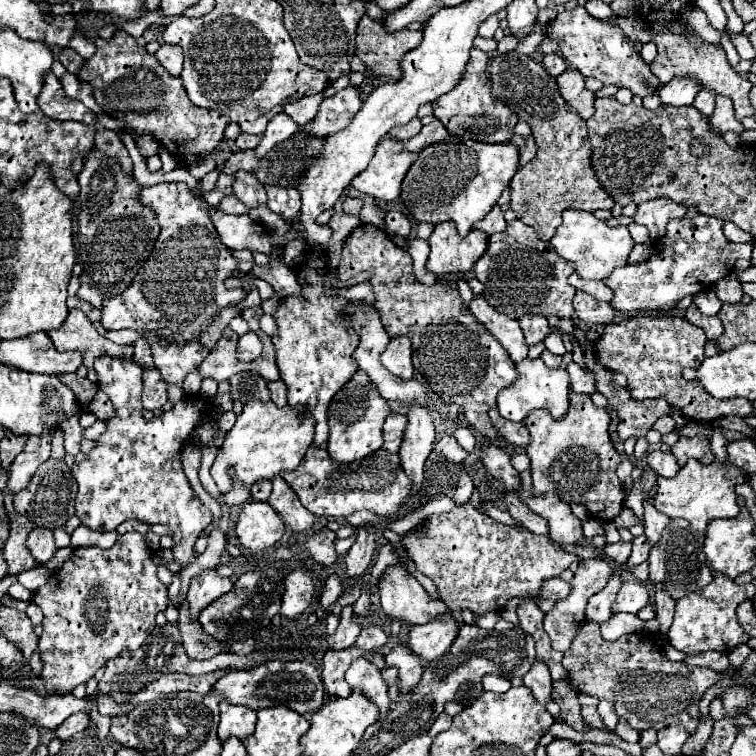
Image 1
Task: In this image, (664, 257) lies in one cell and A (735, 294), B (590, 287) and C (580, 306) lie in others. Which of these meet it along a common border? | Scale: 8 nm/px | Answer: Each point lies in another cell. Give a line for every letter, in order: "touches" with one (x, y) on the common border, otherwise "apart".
A: touches (722, 278)
B: touches (609, 288)
C: touches (612, 307)

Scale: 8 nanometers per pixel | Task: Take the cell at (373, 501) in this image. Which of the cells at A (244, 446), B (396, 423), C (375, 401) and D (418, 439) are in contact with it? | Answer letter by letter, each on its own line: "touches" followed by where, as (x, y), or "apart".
A: touches (298, 464)
B: touches (390, 450)
C: touches (349, 463)
D: touches (405, 473)

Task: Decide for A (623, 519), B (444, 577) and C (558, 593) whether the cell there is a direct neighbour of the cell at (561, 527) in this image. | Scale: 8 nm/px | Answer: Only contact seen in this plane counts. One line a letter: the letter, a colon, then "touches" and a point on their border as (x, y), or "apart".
A: apart
B: touches (552, 540)
C: apart

